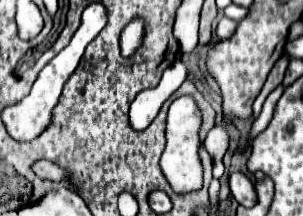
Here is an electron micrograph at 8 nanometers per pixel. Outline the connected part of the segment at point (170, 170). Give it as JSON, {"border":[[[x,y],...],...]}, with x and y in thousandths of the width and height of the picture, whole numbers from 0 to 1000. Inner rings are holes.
{"border":[[[597,444],[584,463],[564,472],[558,491],[558,546],[578,546],[578,583],[558,583],[551,574],[551,676],[545,676],[545,704],[525,741],[525,769],[531,769],[531,796],[538,815],[551,824],[558,861],[571,870],[578,898],[624,898],[624,889],[650,889],[663,880],[670,861],[670,773],[657,736],[657,685],[663,685],[663,648],[650,630],[657,611],[657,583],[663,583],[663,528],[657,528],[657,500],[644,491],[637,454],[624,444]],[[578,593],[584,593],[584,694],[578,694]]]}

